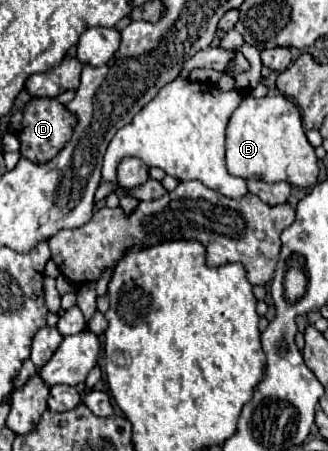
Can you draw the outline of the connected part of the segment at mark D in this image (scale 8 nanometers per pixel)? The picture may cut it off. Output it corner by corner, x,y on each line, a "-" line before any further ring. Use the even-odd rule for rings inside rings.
32,98
24,106
24,116
22,116
22,128
18,132
20,140
20,154
22,158
32,160
34,164
44,164
50,162
72,138
76,126
76,116
64,108
56,98

